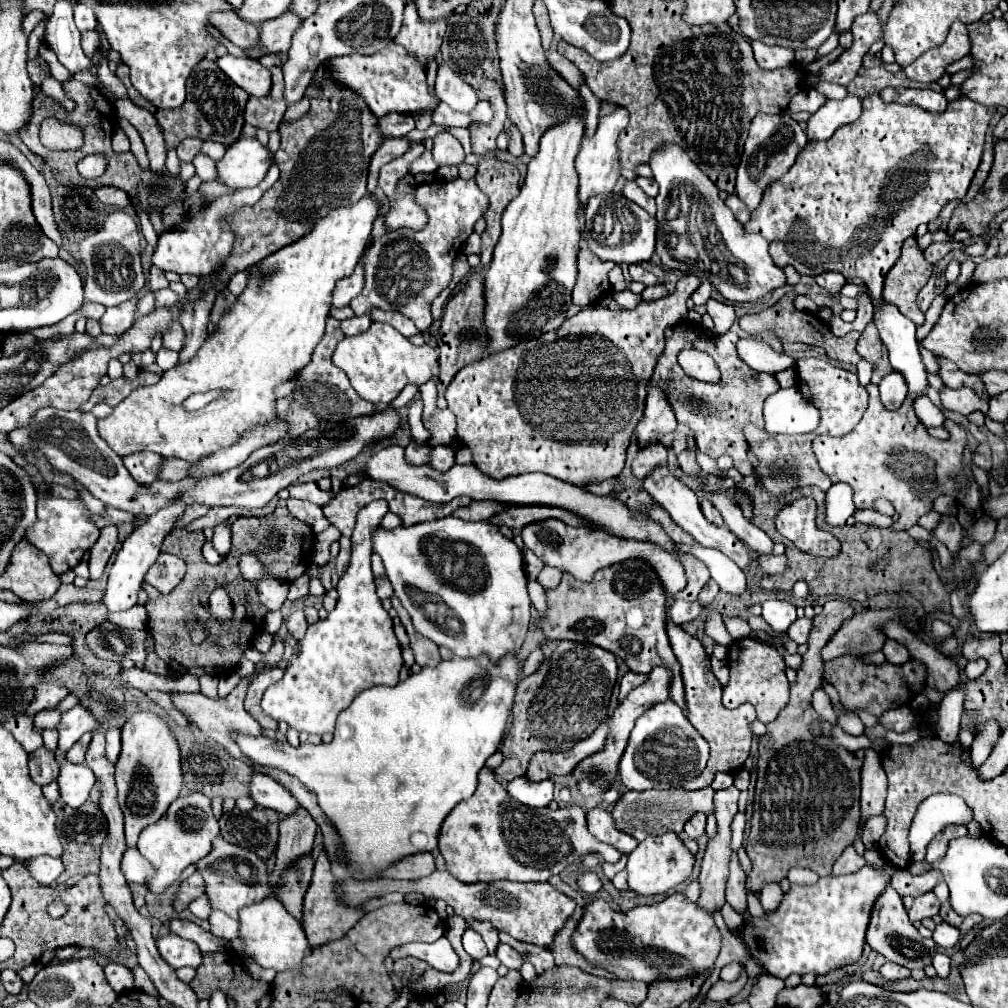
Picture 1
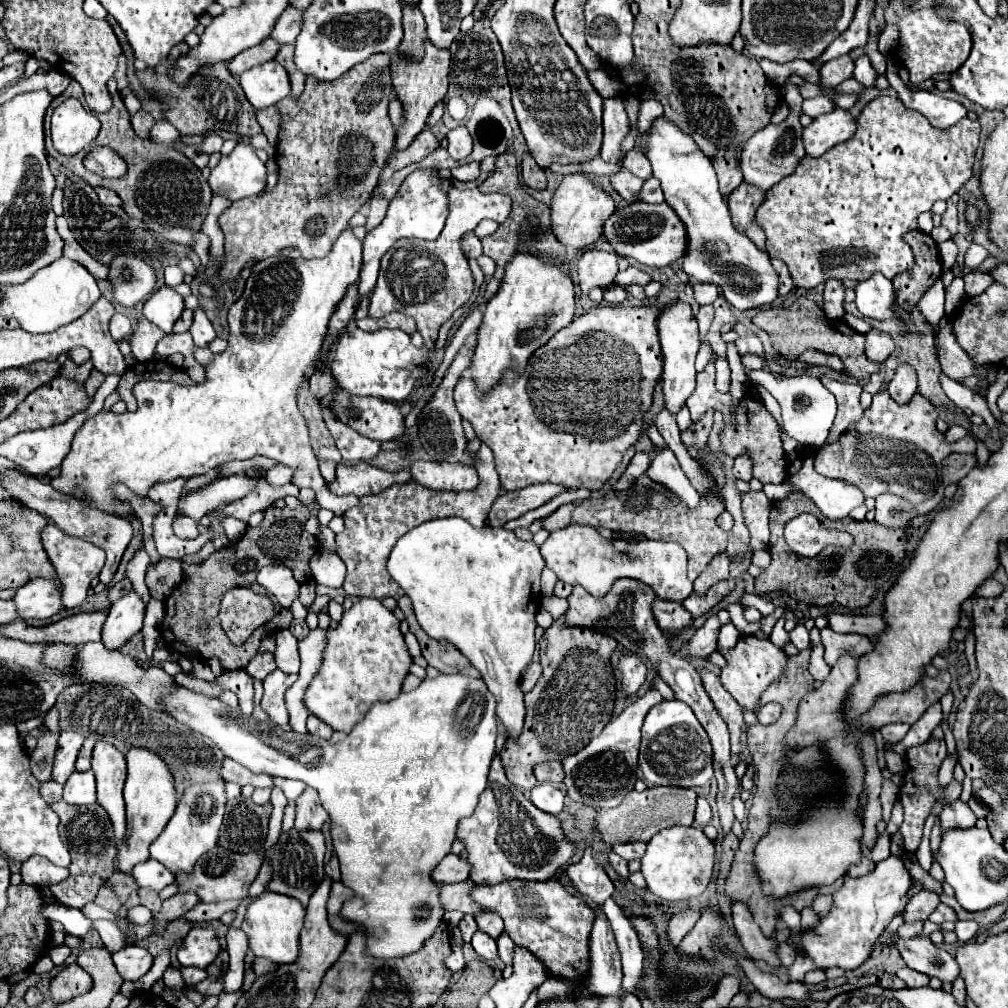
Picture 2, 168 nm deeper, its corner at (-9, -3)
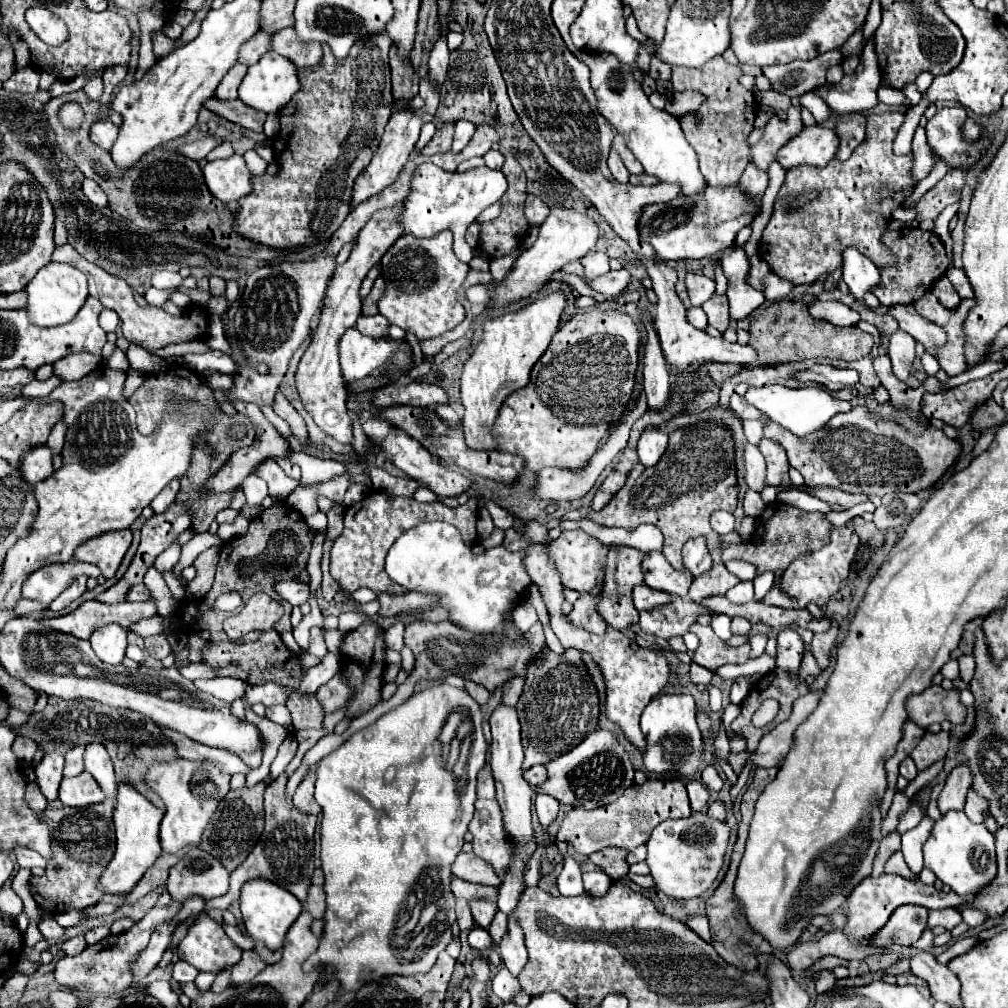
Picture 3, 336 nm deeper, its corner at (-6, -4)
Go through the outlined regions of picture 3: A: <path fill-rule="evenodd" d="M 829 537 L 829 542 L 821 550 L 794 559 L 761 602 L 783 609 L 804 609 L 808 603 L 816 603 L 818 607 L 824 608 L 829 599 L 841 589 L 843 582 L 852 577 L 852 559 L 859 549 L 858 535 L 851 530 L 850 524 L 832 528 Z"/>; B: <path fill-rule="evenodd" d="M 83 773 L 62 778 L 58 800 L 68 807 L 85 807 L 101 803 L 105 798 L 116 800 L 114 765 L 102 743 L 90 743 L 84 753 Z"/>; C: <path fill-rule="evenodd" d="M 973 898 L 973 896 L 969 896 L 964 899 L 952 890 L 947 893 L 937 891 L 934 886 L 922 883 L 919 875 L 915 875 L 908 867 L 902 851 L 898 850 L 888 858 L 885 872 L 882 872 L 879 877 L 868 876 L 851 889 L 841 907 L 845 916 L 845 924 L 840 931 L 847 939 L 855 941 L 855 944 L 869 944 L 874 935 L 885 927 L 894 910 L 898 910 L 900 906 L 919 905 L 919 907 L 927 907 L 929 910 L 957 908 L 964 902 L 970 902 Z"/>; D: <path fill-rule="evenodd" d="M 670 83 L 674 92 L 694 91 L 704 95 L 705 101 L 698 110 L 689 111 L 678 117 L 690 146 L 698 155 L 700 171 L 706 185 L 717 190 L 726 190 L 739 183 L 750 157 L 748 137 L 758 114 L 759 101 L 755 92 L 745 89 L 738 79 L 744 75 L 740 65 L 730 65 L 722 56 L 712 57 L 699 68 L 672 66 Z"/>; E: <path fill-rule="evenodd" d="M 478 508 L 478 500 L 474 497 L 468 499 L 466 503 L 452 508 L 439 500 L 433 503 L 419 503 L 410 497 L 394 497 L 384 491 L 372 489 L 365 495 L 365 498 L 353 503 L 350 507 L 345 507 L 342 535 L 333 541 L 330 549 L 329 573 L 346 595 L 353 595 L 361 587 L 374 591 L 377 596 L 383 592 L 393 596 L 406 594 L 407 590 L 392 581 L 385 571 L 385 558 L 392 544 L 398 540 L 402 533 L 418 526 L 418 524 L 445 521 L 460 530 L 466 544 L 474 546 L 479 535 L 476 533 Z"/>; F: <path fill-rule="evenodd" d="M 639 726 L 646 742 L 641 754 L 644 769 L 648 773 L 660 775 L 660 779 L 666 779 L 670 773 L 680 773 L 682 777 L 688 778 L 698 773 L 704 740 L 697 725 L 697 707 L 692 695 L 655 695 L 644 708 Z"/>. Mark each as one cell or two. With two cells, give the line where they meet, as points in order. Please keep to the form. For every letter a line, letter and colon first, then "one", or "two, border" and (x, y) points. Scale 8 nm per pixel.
A: one
B: two, border (85, 769), (95, 783), (105, 797)
C: two, border (885, 872), (896, 873), (918, 880)
D: one
E: one
F: one

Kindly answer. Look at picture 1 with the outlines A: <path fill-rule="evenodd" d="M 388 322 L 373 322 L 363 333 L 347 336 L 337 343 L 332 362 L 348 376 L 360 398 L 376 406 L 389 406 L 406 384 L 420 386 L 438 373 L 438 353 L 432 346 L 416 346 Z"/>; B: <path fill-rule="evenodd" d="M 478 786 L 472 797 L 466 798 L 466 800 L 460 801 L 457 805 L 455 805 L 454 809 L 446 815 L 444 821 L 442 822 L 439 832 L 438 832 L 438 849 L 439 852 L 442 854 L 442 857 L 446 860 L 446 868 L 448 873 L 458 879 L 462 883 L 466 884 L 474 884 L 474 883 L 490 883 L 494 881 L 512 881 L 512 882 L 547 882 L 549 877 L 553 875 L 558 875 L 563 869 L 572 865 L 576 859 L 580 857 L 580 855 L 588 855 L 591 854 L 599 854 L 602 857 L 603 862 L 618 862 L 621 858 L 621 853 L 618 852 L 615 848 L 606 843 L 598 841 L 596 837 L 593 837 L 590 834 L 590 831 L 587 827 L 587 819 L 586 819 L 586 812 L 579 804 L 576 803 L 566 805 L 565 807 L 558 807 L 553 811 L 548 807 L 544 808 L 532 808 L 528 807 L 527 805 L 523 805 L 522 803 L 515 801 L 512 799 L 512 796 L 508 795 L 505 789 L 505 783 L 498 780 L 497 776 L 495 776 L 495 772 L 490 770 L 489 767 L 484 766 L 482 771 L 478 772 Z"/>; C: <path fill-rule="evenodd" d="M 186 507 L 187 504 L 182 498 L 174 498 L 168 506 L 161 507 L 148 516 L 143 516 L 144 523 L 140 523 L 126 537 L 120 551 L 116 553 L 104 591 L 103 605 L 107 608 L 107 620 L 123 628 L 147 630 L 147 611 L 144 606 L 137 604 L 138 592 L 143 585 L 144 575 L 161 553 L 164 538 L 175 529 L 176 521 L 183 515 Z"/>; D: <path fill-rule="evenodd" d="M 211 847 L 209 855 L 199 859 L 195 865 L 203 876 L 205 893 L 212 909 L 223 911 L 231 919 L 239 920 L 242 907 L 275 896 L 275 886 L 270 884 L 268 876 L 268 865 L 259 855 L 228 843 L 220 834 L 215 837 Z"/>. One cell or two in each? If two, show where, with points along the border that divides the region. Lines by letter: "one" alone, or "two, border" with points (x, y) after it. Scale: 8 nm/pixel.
A: one
B: one
C: two, border (136, 605), (123, 610), (107, 612)
D: one

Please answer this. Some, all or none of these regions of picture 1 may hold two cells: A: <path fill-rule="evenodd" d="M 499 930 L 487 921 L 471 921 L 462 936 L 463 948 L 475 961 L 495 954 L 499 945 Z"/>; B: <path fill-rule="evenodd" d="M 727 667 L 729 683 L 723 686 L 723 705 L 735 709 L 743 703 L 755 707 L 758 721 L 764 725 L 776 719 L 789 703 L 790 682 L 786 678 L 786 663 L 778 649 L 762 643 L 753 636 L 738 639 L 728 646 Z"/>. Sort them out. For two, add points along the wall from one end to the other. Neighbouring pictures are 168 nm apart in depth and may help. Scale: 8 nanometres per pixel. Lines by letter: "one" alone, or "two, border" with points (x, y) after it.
A: two, border (468, 925), (480, 935), (488, 953)
B: one

